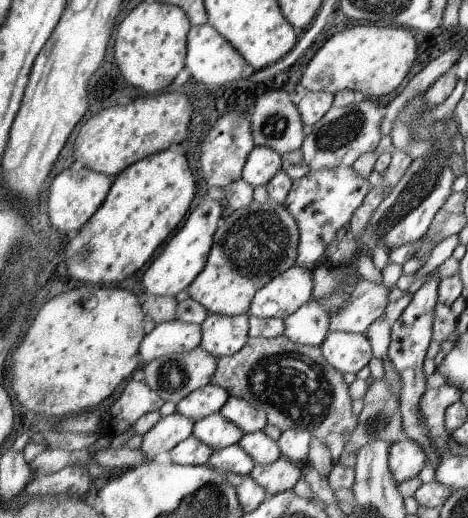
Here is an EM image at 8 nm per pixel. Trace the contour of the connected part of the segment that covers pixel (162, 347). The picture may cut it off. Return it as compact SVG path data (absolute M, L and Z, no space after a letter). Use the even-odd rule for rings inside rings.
M173 319L146 334L138 348L138 358L144 364L168 354L188 353L201 346L201 326Z

